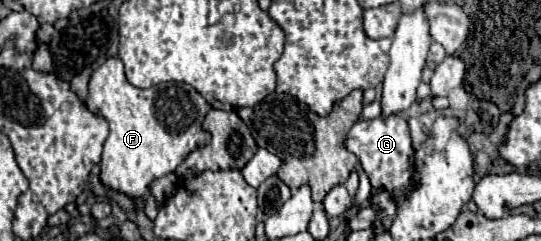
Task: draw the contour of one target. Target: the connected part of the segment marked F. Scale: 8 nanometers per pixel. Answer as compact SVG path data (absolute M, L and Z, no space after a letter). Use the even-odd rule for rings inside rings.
M109 57L93 71L85 103L89 111L105 117L109 123L109 137L103 145L101 181L129 197L143 197L153 179L173 173L195 147L211 141L211 135L201 127L211 105L195 89L191 89L189 101L189 89L179 83L161 83L155 89L133 87L123 73L119 57Z

